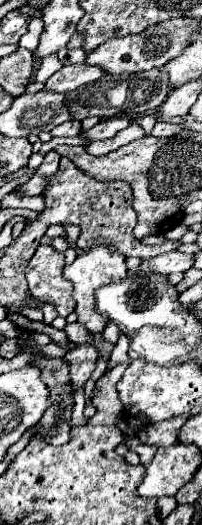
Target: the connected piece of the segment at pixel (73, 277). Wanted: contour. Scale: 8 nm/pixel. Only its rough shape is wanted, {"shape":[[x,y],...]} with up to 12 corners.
{"shape":[[87,249],[63,275],[73,283],[75,313],[91,333],[107,325],[95,289],[123,279],[125,255]]}

